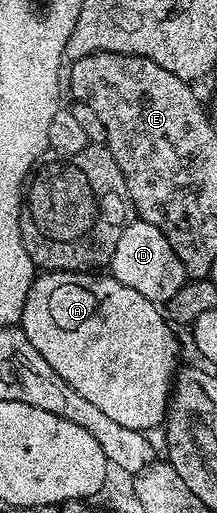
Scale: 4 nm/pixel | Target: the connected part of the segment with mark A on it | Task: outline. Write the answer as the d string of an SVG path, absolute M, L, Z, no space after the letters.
M72 270L39 273L31 282L24 300L20 328L28 336L32 348L48 360L52 372L76 388L84 400L100 408L100 412L106 413L111 420L124 424L124 428L151 432L166 421L166 407L170 404L176 371L180 366L178 342L159 303L140 296L140 292L128 288L128 284L120 284L120 280L103 274Z

